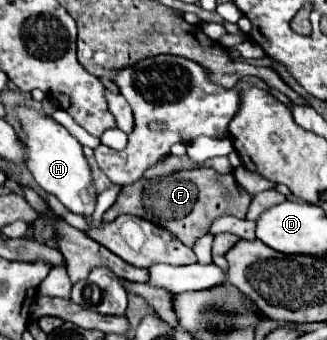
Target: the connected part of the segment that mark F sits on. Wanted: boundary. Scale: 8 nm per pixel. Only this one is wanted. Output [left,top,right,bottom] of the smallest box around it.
[103,167,251,247]

